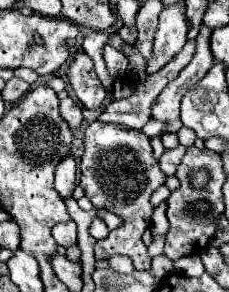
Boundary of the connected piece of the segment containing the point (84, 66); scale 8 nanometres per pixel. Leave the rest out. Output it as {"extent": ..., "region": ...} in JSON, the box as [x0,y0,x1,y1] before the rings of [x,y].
{"extent":[68,52,106,108],"region":[[[78,52],[70,62],[68,82],[84,108],[98,108],[106,98],[106,90],[94,72],[94,64],[84,52]]]}

